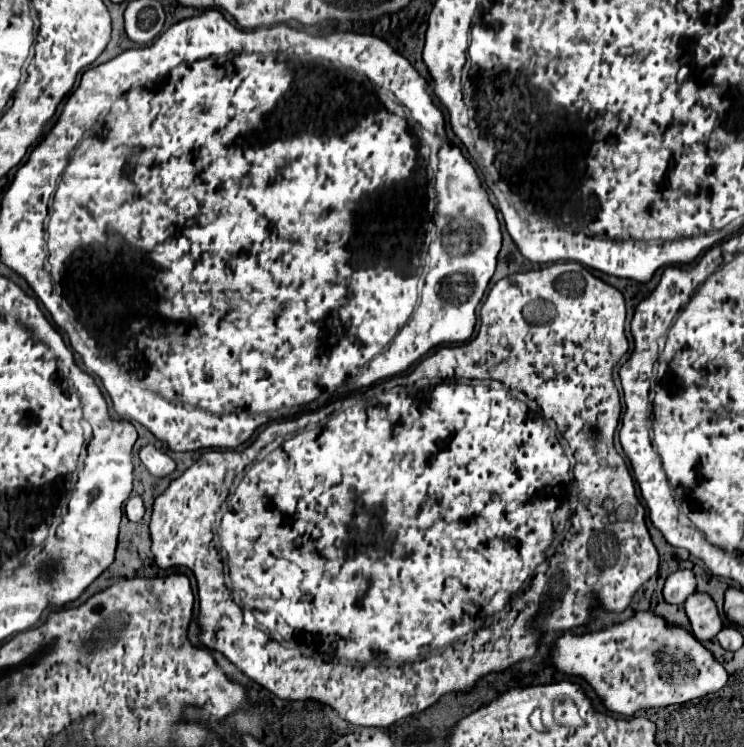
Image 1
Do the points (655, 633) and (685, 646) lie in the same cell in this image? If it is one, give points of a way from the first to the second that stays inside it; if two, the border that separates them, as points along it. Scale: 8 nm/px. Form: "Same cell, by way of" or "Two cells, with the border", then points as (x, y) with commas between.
Same cell, by way of (672, 636)

